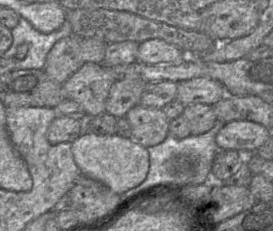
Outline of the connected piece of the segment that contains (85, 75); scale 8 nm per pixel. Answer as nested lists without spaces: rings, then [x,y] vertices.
[[[84,63],[62,84],[64,98],[79,103],[86,114],[97,116],[106,112],[106,101],[116,81],[110,66]]]

